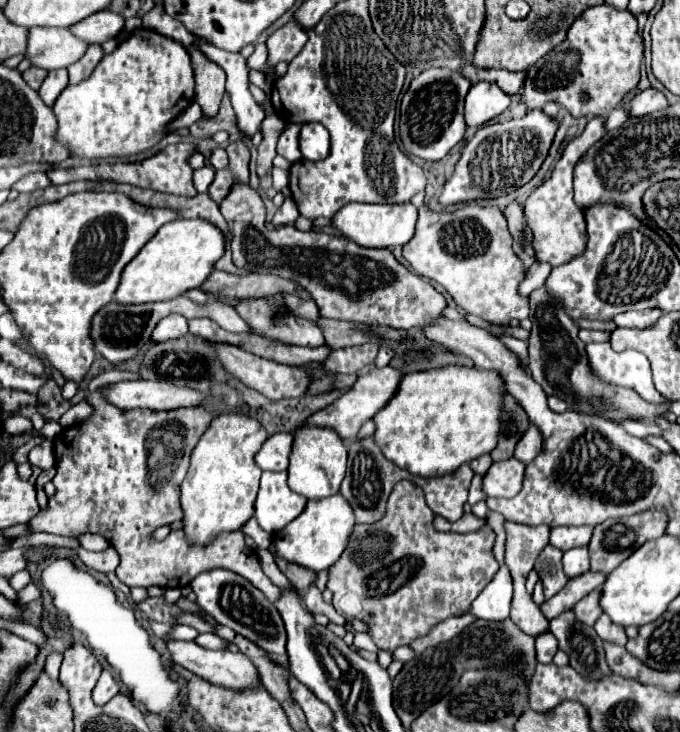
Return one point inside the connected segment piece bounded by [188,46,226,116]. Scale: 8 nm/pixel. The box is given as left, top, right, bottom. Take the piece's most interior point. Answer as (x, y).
(210, 79)

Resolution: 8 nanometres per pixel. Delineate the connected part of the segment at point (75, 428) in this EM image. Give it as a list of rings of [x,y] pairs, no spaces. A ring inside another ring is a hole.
[[[92,392],[88,398],[92,406],[92,414],[78,424],[64,428],[54,438],[54,456],[56,456],[56,476],[52,478],[56,486],[56,494],[48,500],[48,508],[40,510],[38,516],[30,520],[34,532],[52,532],[62,536],[80,536],[84,532],[102,534],[120,554],[122,567],[116,569],[116,575],[126,586],[158,586],[158,588],[184,588],[196,578],[200,572],[208,572],[210,568],[226,568],[242,578],[250,580],[270,602],[276,602],[282,596],[282,590],[272,584],[272,580],[264,574],[258,554],[244,544],[242,532],[224,532],[216,544],[208,544],[208,548],[188,548],[184,544],[182,532],[172,532],[162,542],[152,542],[148,536],[154,528],[170,524],[170,520],[180,520],[180,502],[178,490],[186,476],[190,452],[196,442],[204,434],[204,430],[212,422],[212,414],[202,408],[178,408],[170,412],[158,410],[120,410],[106,402],[100,392]]]

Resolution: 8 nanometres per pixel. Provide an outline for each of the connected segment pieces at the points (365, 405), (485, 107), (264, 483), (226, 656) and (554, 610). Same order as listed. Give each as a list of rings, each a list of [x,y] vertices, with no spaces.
[[[374,368],[372,372],[360,376],[354,384],[354,388],[350,388],[344,396],[340,396],[334,404],[326,406],[324,410],[318,410],[316,414],[312,414],[306,424],[310,426],[322,426],[322,428],[332,428],[340,438],[354,438],[358,434],[358,430],[362,428],[362,424],[366,420],[370,420],[388,400],[390,396],[394,396],[396,388],[400,382],[400,374],[394,368]]]
[[[490,82],[474,84],[466,96],[466,106],[464,106],[466,126],[480,128],[492,118],[500,116],[508,106],[510,98],[496,84]]]
[[[264,472],[260,478],[254,518],[270,534],[282,530],[288,522],[292,522],[308,502],[304,496],[292,492],[286,480],[286,472]]]
[[[168,640],[168,650],[172,654],[172,660],[176,664],[182,664],[186,670],[202,676],[208,682],[214,682],[218,686],[226,688],[244,688],[244,686],[256,686],[258,684],[258,670],[256,666],[244,656],[244,654],[234,654],[230,650],[208,650],[198,646],[194,640]]]
[[[586,572],[582,576],[576,576],[576,578],[568,580],[568,584],[556,596],[552,596],[550,600],[546,600],[540,606],[542,614],[548,620],[560,616],[562,612],[570,610],[578,600],[582,600],[586,594],[590,594],[596,588],[600,588],[604,584],[604,580],[606,580],[606,576],[600,574],[600,572]]]

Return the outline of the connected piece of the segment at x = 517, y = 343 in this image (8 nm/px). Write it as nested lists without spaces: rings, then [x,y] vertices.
[[[500,334],[498,338],[500,338],[512,352],[516,352],[524,364],[528,364],[528,344],[526,344],[524,340],[518,340],[518,338],[510,336],[510,334]]]

